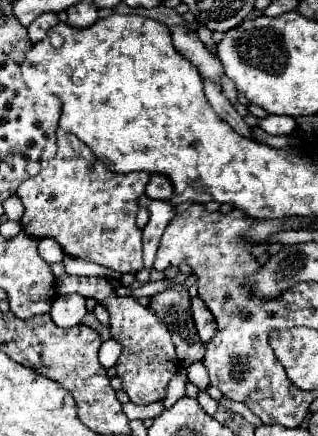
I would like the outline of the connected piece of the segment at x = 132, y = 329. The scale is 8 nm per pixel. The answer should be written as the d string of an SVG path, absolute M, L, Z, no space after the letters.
M60 276L58 278L58 296L80 294L84 298L94 298L110 314L110 334L116 342L122 344L122 354L116 364L116 376L122 380L122 390L130 396L134 404L152 404L164 400L170 378L178 372L180 364L174 352L174 344L166 326L150 314L146 306L140 306L136 298L122 298L114 294L114 288L104 278L84 278L84 276Z

